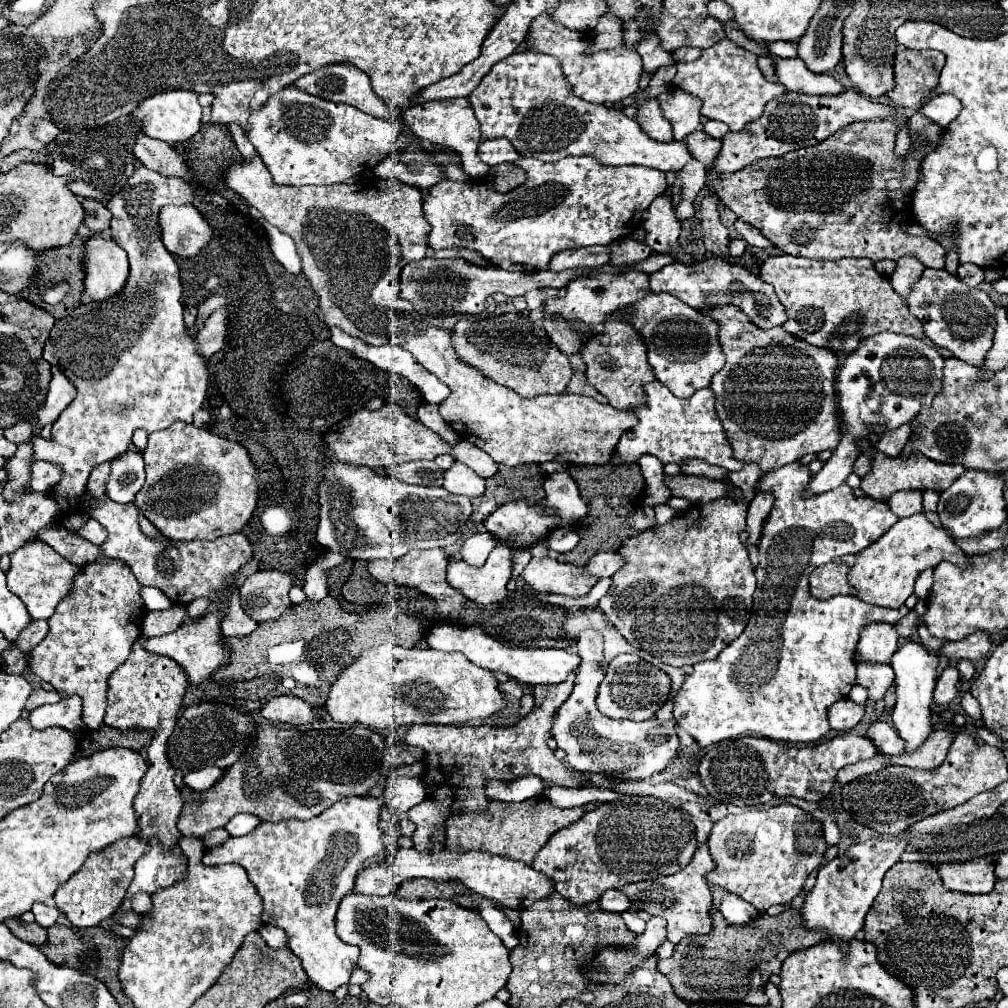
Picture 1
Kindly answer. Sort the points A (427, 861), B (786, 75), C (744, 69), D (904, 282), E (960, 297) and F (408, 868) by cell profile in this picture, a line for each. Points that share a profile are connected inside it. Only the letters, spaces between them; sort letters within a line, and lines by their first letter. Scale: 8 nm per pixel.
A F
B
C
D
E

